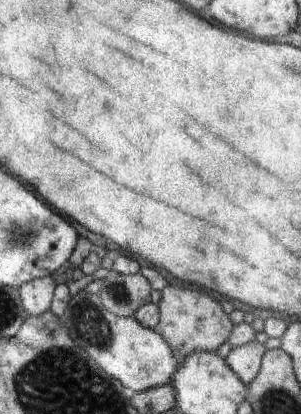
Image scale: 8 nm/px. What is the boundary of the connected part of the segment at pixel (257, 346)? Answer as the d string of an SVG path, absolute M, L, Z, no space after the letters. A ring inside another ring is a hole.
M254 340L245 346L232 349L225 362L248 388L261 371L261 362L265 352L264 344Z

